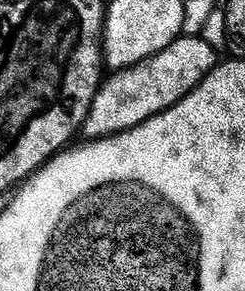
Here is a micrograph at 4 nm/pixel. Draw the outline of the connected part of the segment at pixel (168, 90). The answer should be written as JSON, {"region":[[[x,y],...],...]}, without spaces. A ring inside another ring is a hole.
{"region":[[[181,35],[166,50],[151,56],[150,59],[109,75],[101,83],[100,90],[91,104],[91,112],[87,115],[82,129],[83,135],[86,134],[86,138],[90,140],[120,135],[172,108],[186,94],[192,92],[220,62],[213,46],[204,39],[200,36]]]}

